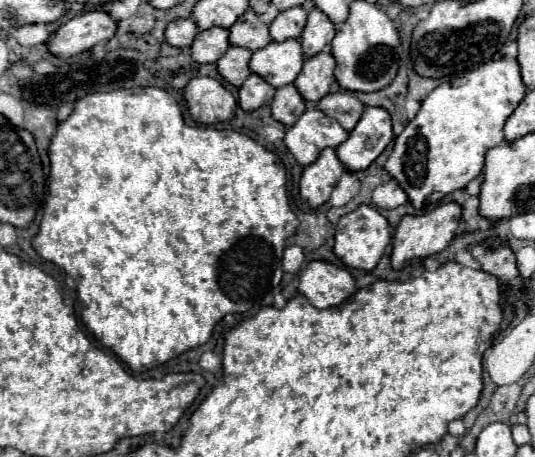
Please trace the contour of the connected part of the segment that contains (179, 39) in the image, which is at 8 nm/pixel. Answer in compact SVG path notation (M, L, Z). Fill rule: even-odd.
M180 18L180 20L174 20L166 28L166 42L172 46L178 46L178 48L190 48L192 38L196 38L198 32L200 32L200 28L196 26L196 22L192 18Z

